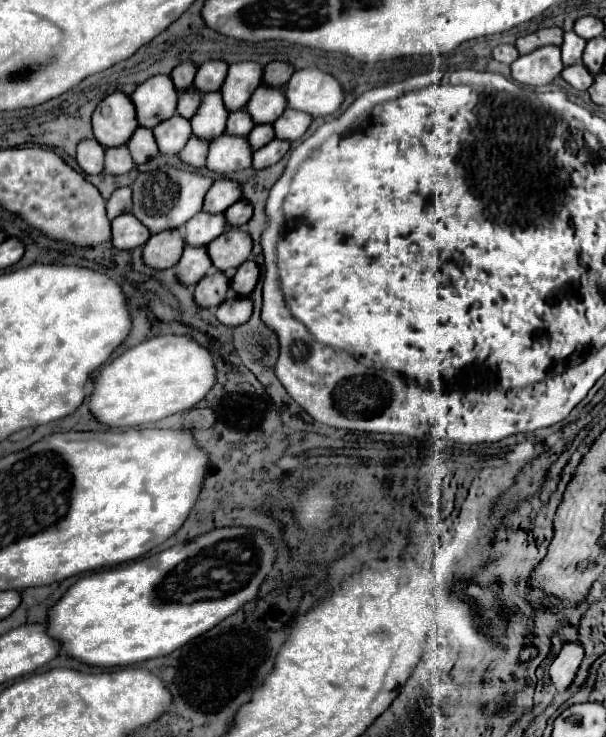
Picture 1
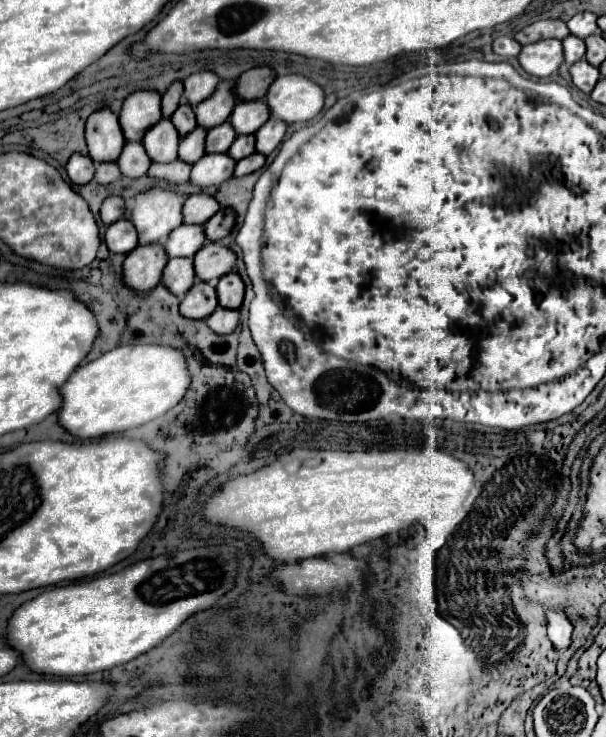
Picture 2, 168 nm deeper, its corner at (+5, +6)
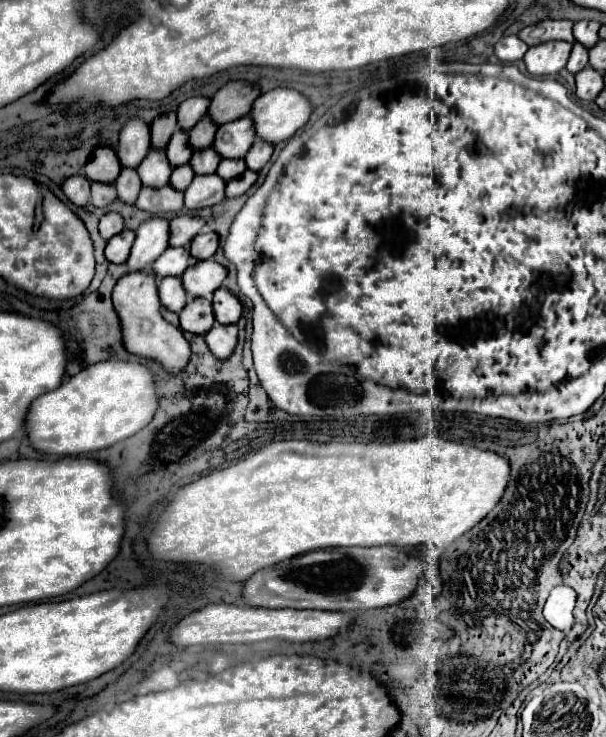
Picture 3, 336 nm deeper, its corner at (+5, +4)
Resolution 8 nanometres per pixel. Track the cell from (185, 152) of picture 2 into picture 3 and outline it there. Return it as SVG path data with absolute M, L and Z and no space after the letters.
M181 165L173 169L173 175L169 179L169 185L177 191L185 191L185 187L189 187L189 183L193 181L193 171L189 165Z

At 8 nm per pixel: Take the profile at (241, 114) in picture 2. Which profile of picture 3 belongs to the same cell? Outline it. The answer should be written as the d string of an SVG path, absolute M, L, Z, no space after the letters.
M247 117L237 119L233 123L225 123L217 129L213 149L221 159L243 159L249 151L249 147L255 141L253 123Z

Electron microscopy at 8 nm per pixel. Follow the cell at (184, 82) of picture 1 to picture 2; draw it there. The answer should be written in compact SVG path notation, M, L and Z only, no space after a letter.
M173 81L167 87L167 91L163 93L163 101L161 101L161 105L163 105L163 117L173 115L173 111L177 109L177 105L181 101L181 95L183 95L183 81Z

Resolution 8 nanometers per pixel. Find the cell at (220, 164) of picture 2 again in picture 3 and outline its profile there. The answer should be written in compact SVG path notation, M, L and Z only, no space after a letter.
M197 175L185 191L187 209L205 209L225 199L225 183L219 175Z

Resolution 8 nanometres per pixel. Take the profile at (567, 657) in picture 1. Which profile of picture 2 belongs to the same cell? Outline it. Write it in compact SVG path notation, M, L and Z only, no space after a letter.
M549 611L547 613L547 633L551 643L555 645L555 649L567 651L571 647L571 637L573 637L573 625L569 623L569 619L561 613L561 611Z

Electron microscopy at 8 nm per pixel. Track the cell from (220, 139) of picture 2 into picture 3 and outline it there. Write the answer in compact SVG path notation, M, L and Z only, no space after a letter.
M209 147L205 151L195 151L189 165L193 167L195 175L211 175L211 173L215 173L219 161L221 161L221 157Z

